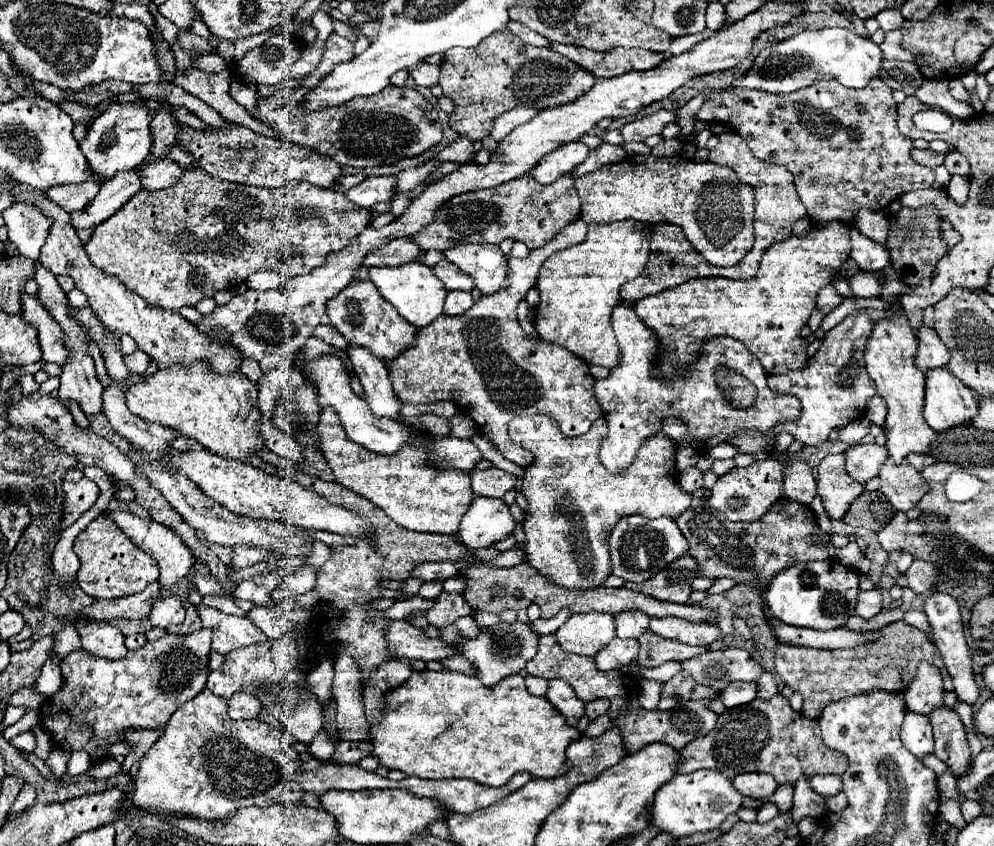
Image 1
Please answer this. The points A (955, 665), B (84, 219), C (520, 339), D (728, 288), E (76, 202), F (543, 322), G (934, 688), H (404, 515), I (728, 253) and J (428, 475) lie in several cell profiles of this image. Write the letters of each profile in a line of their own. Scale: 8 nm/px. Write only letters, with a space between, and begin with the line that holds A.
A
B
C
D
E
F
G
H J
I

